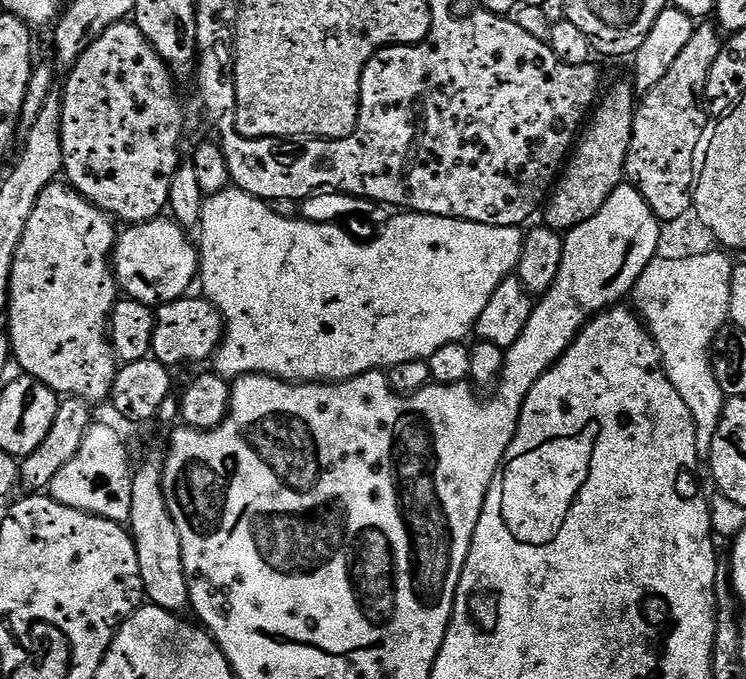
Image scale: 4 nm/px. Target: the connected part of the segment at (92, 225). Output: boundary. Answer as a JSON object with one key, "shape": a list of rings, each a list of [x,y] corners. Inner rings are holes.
{"shape":[[[57,182],[46,186],[38,198],[38,206],[34,206],[34,214],[30,214],[30,222],[26,222],[26,234],[22,234],[22,242],[18,242],[18,250],[14,254],[12,263],[12,273],[8,283],[8,330],[6,337],[11,344],[11,359],[20,363],[20,368],[25,377],[42,382],[50,390],[54,390],[61,397],[85,400],[89,406],[97,406],[109,399],[112,394],[112,387],[116,381],[118,371],[118,361],[116,352],[112,349],[112,338],[110,335],[110,321],[112,311],[118,299],[118,285],[116,274],[112,267],[112,253],[116,247],[118,228],[113,217],[104,212],[98,206],[94,206],[92,201],[80,195],[75,188],[64,182]]]}

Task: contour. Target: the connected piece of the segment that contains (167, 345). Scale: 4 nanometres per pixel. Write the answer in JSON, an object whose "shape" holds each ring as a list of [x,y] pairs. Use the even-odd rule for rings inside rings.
{"shape":[[[181,298],[161,304],[155,309],[156,325],[151,359],[162,362],[170,370],[179,364],[196,364],[199,360],[211,361],[224,338],[224,320],[220,311],[203,298]]]}

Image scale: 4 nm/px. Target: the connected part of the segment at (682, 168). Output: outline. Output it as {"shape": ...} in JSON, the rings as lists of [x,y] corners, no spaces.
{"shape":[[[712,22],[701,23],[682,54],[678,54],[674,66],[670,66],[670,70],[652,90],[639,97],[636,105],[624,174],[627,183],[637,188],[642,198],[646,198],[650,210],[654,210],[662,222],[679,218],[694,208],[698,153],[706,136],[706,78],[710,74],[710,66],[714,66],[714,58],[718,58],[721,43],[721,29]]]}

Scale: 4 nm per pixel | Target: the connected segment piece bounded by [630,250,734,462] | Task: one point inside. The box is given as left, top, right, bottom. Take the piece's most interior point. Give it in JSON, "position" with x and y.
{"position":[684,303]}

